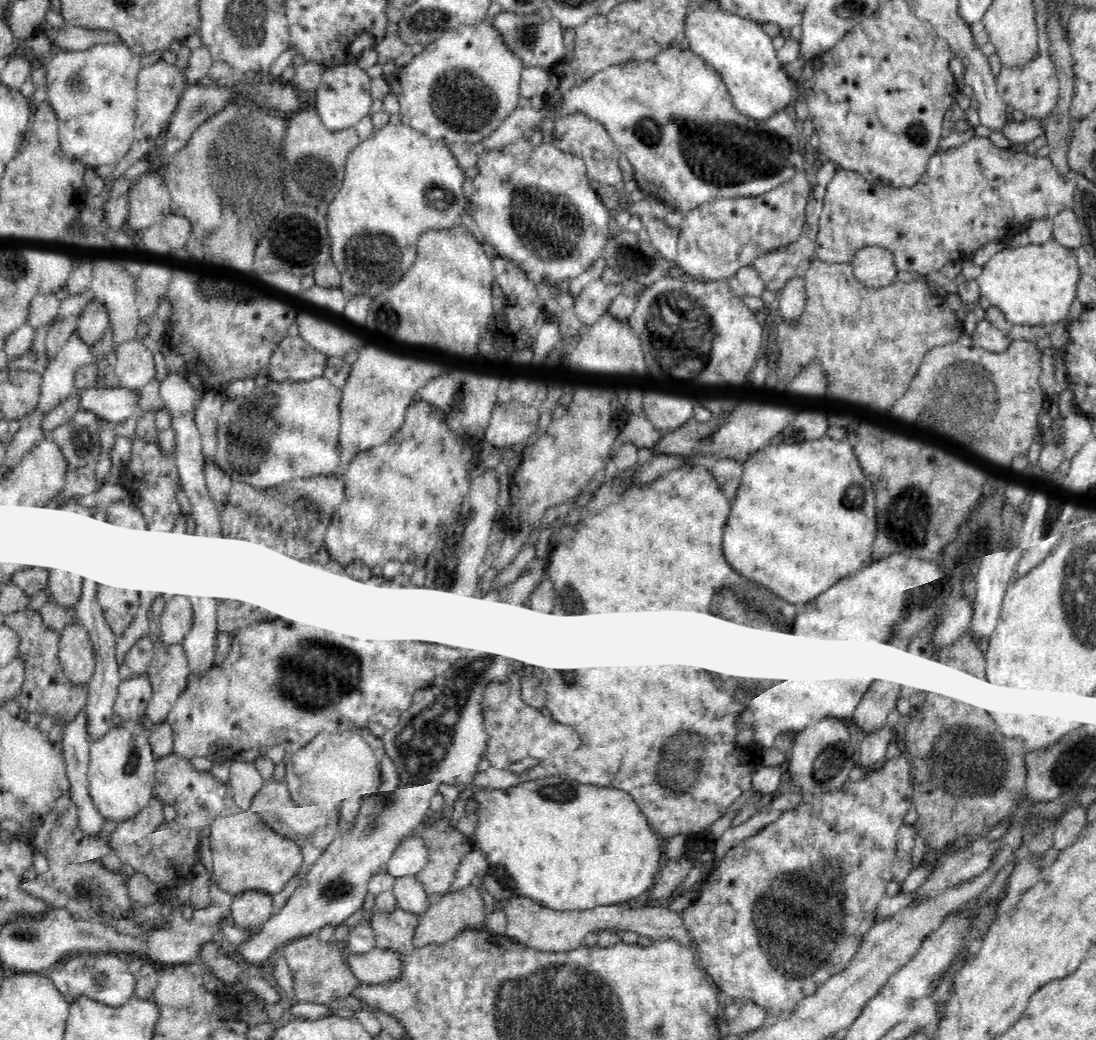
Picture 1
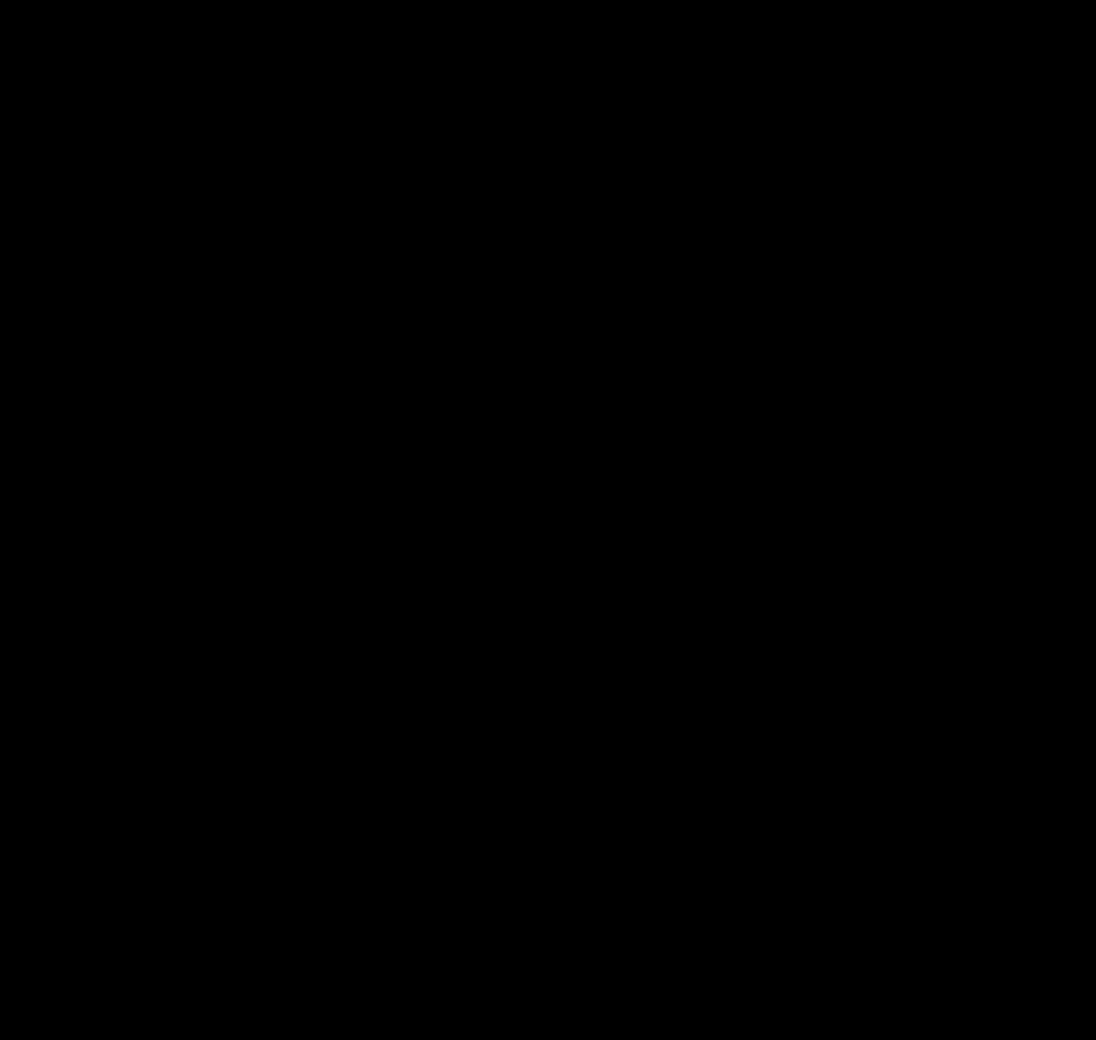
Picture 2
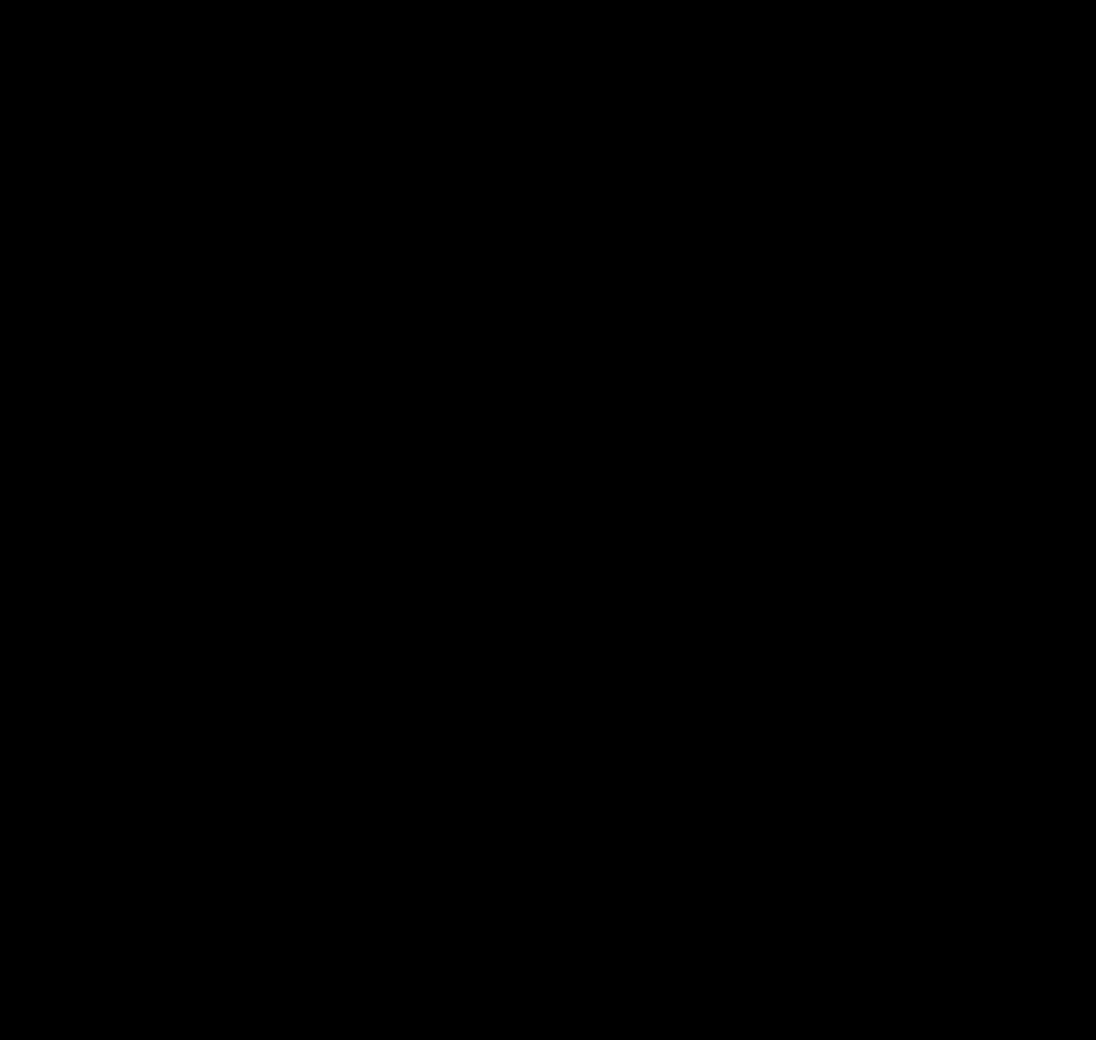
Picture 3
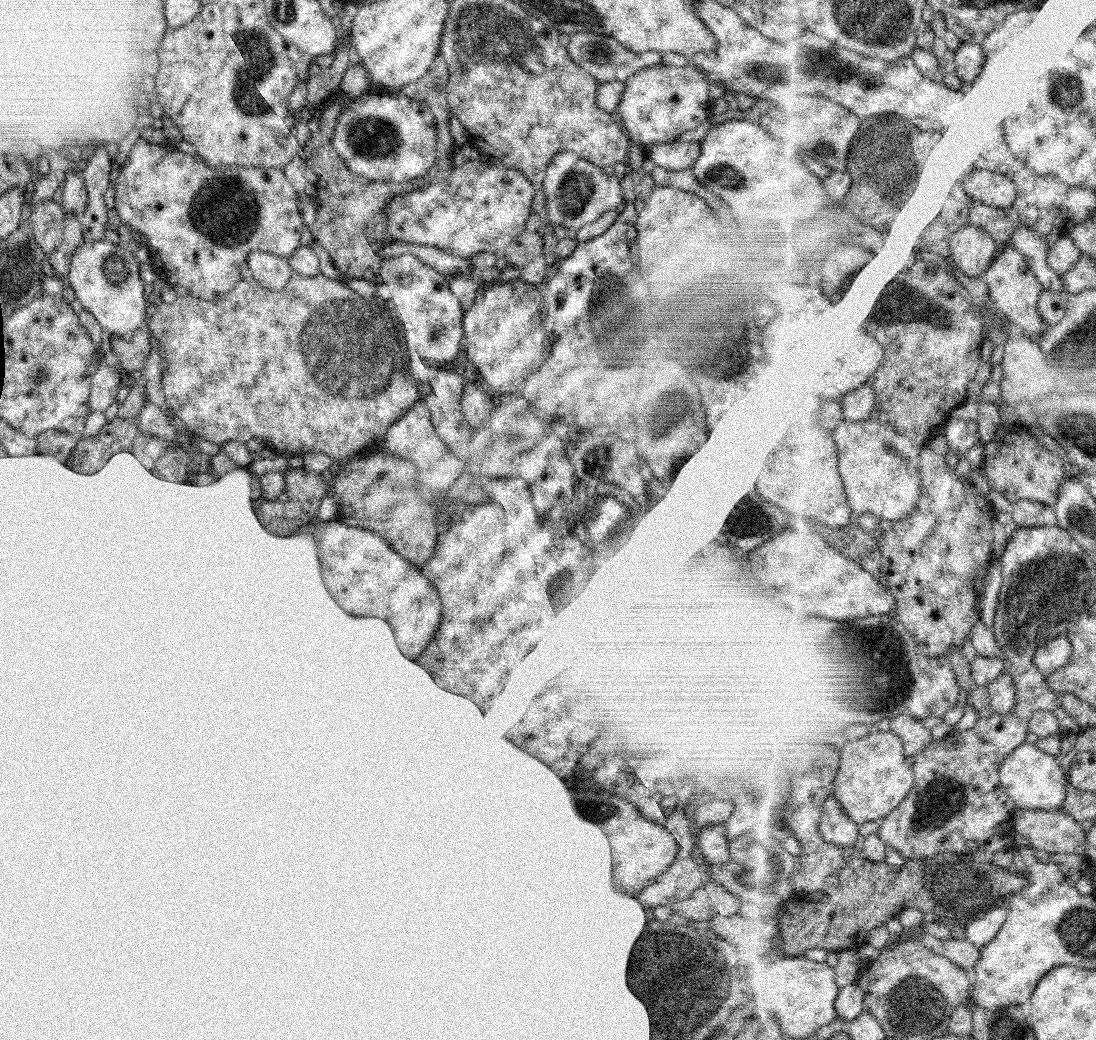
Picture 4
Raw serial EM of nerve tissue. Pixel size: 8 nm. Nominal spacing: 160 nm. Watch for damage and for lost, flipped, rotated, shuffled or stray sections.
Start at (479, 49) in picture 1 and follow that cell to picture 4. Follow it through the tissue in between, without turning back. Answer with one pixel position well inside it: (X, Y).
(662, 103)

